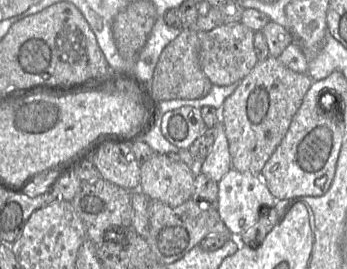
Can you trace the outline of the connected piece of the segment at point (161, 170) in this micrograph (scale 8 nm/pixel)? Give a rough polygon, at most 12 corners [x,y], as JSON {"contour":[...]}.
{"contour":[[154,153],[140,191],[170,207],[192,198],[189,165]]}

